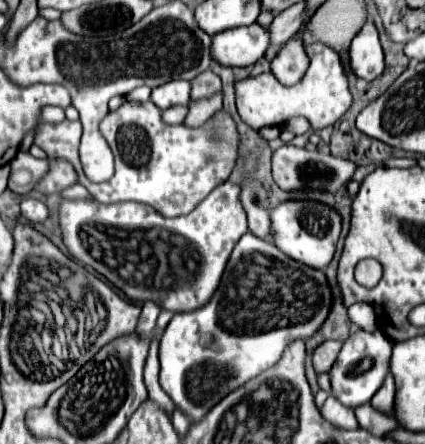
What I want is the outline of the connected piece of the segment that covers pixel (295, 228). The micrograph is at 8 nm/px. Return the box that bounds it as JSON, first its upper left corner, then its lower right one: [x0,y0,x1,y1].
[272,201,340,269]

